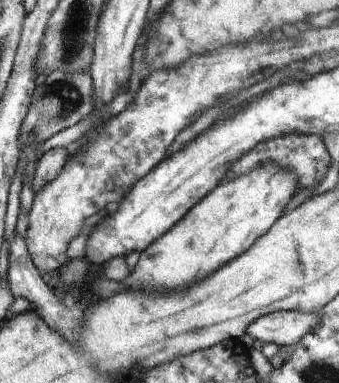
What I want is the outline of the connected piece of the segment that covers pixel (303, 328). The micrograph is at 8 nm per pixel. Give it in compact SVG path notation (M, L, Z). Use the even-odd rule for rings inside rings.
M276 311L270 314L256 318L252 324L246 329L248 334L254 340L264 342L267 349L273 350L281 346L296 346L300 339L308 334L314 327L318 325L318 312L300 312L300 311Z

